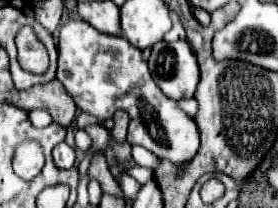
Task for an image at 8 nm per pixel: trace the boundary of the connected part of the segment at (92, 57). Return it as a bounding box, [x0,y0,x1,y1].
[57,19,199,165]

